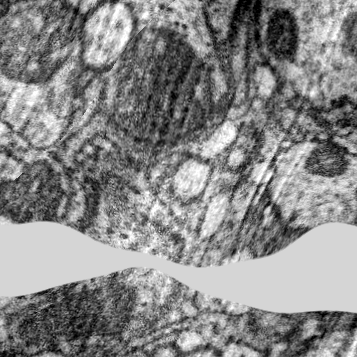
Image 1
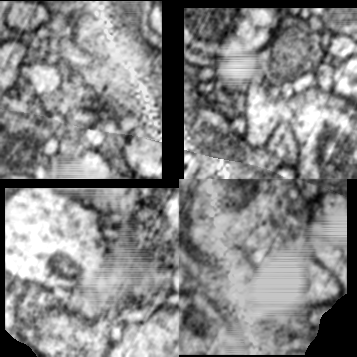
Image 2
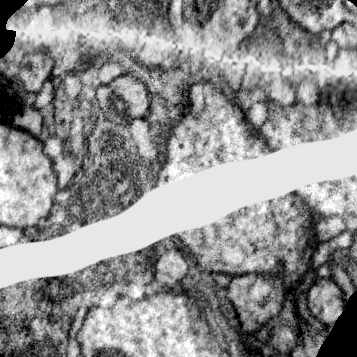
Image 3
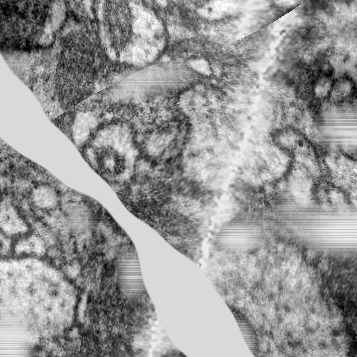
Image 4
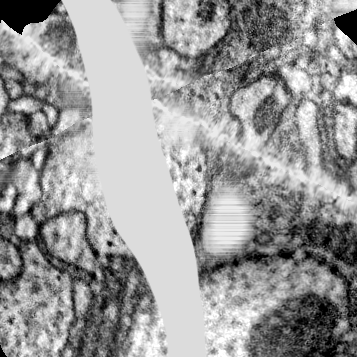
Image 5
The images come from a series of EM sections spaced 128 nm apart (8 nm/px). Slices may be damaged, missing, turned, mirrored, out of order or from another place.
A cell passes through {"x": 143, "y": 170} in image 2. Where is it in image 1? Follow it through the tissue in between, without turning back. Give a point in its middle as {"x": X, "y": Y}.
{"x": 189, "y": 181}

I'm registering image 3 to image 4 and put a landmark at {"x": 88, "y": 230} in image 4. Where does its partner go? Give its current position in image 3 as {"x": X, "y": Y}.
{"x": 78, "y": 135}

